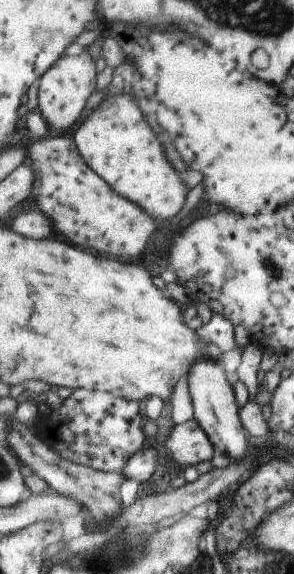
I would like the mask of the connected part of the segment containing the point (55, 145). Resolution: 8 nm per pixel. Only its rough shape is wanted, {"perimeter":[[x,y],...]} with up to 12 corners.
{"perimeter":[[51,133],[32,195],[81,248],[139,256],[163,222]]}

